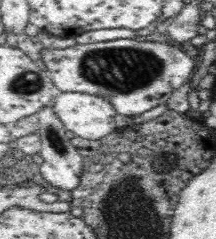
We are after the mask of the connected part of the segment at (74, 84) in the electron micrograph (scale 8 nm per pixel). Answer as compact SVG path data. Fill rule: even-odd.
M159 37L75 43L62 49L37 47L35 55L42 58L59 90L102 96L110 100L117 113L127 117L137 117L154 106L166 105L171 92L190 81L196 70L194 57L175 45L163 43Z

